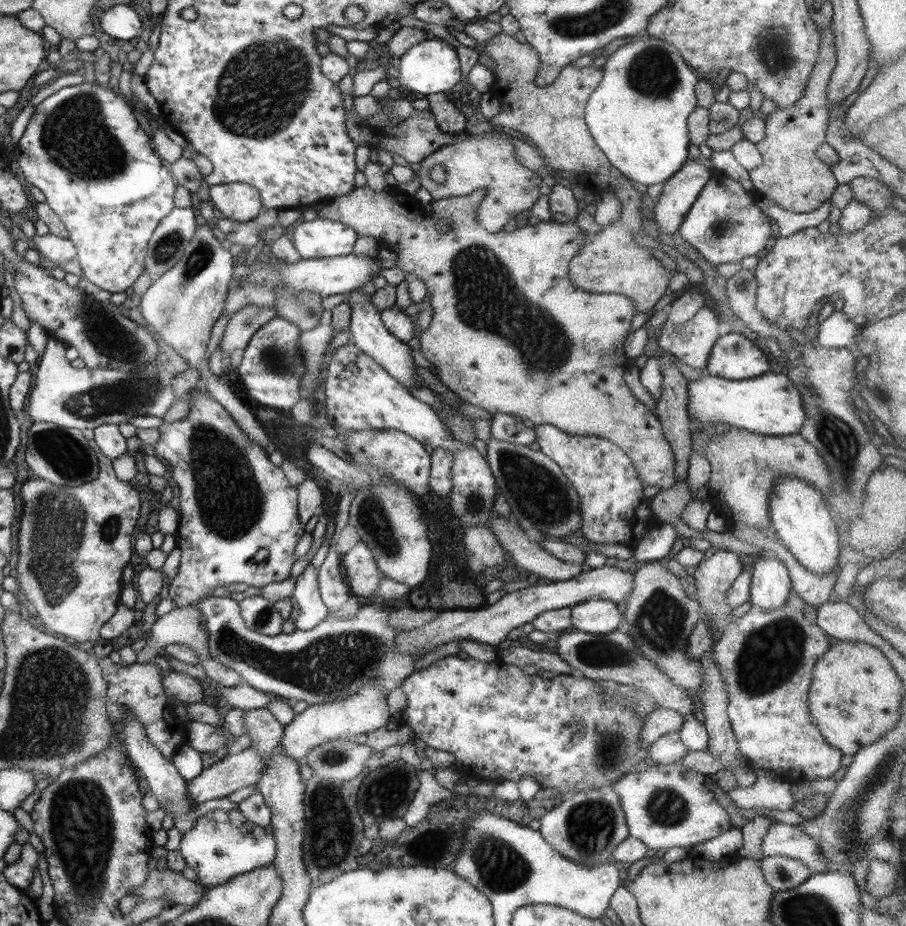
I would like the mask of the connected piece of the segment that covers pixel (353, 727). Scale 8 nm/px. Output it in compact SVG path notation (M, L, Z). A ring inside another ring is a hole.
M377 678L367 680L353 696L335 702L308 705L301 713L295 714L287 726L283 726L283 736L279 738L279 749L292 760L299 761L315 745L336 738L353 738L384 727L389 720L385 697L377 686Z

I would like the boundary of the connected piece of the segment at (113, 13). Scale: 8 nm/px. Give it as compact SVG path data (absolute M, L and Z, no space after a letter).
M129 5L109 7L99 17L101 30L112 40L132 40L143 31L140 17Z

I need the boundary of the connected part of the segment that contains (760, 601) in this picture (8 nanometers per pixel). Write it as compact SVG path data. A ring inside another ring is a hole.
M759 556L755 560L750 578L750 606L775 610L790 603L793 599L786 567L772 556Z

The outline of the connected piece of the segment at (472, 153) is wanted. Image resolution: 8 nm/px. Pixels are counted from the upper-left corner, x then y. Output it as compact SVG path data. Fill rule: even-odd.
M493 129L483 136L476 136L475 139L453 142L439 148L418 162L419 169L416 174L419 177L420 187L429 192L433 201L471 196L473 191L481 190L484 195L475 211L475 220L487 232L501 231L509 222L509 218L515 218L515 215L522 210L529 210L539 198L541 194L537 185L541 184L541 174L544 173L531 172L525 166L521 166L513 158L508 138L509 134L503 136L503 132L497 134L497 129ZM433 168L443 168L445 175L443 184L434 184L431 180L430 172Z

